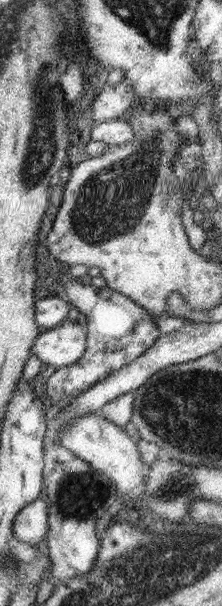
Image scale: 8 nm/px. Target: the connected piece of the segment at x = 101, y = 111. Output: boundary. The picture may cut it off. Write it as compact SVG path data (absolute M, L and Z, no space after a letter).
M125 79L113 86L104 84L102 94L94 100L92 105L93 126L100 124L100 122L124 118L124 114L130 110L130 106L136 97L137 94L133 86Z

